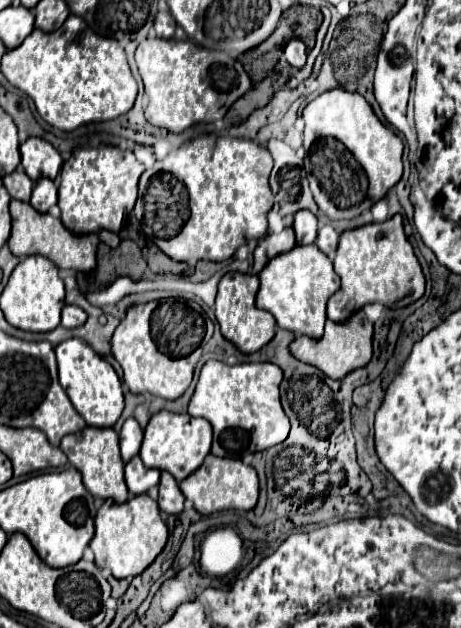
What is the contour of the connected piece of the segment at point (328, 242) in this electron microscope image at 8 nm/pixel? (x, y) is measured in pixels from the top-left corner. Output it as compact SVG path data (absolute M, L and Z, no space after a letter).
M324 225L320 231L318 231L318 239L316 239L316 245L320 247L320 251L324 251L330 259L334 259L334 253L338 249L338 239L340 235L334 231L332 225Z

